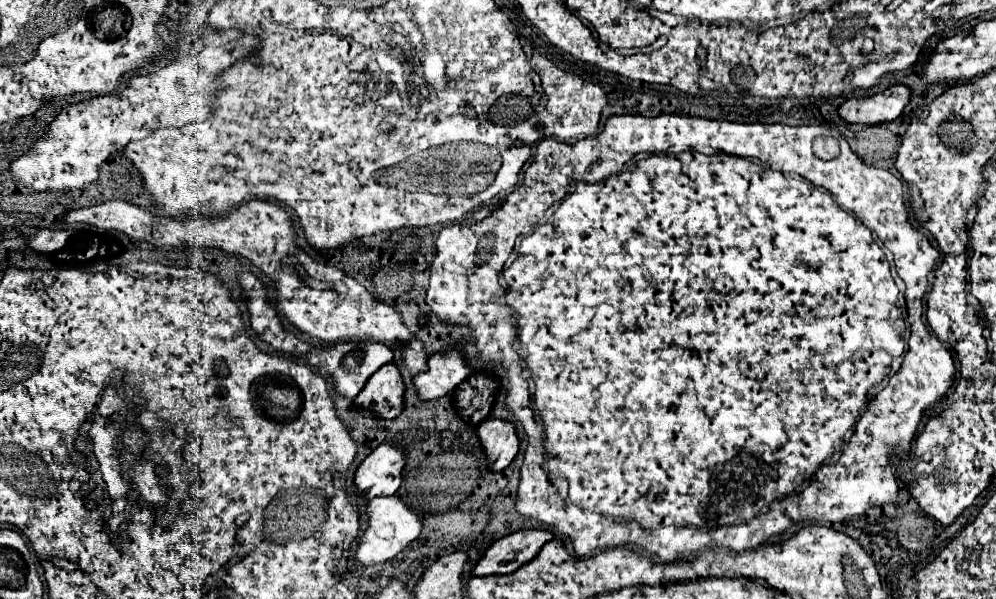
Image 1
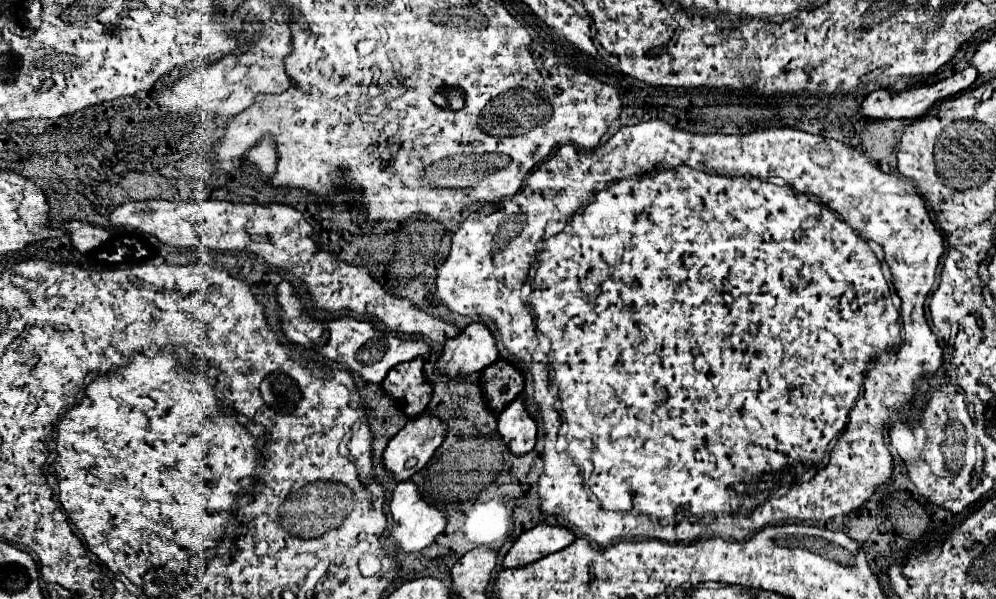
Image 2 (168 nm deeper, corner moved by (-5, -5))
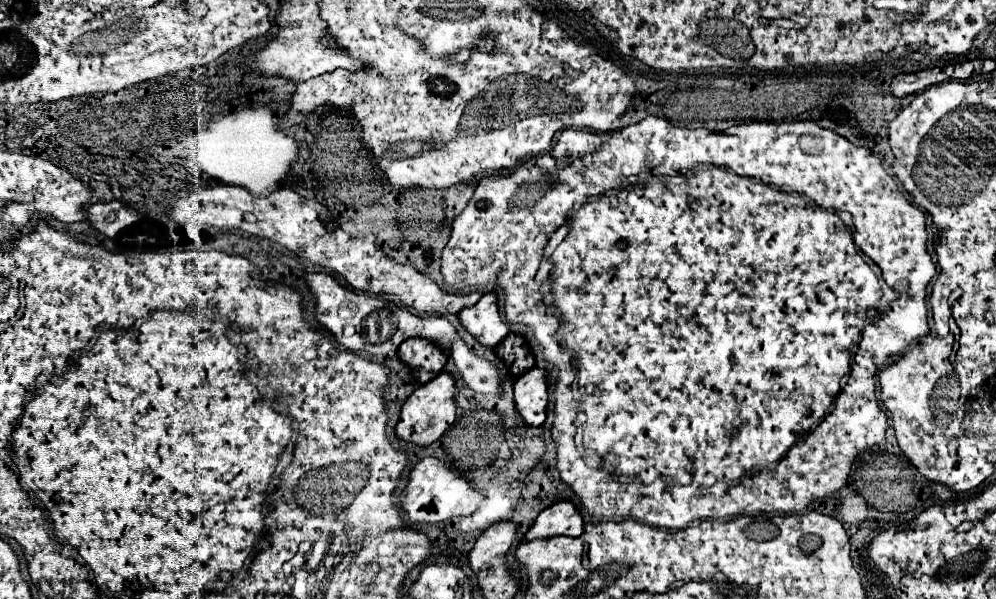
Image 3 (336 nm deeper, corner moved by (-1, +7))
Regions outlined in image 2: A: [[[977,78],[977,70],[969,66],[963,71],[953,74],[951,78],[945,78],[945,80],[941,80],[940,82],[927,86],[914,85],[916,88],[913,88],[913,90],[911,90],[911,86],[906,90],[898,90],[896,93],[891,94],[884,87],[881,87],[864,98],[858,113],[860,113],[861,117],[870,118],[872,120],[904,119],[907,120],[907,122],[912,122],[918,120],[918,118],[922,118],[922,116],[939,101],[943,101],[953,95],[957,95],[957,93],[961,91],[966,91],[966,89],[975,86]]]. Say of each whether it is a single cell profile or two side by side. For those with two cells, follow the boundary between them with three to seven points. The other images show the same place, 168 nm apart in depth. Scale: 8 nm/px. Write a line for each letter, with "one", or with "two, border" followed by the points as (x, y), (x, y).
A: one

